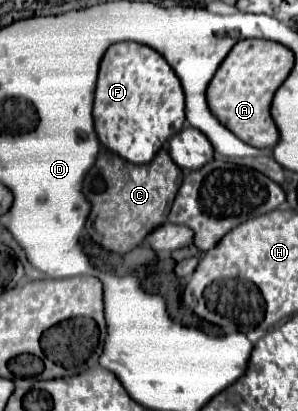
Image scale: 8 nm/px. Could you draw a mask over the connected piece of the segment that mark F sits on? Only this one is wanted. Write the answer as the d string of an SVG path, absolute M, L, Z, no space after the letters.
M141 43L111 45L99 65L93 103L95 133L101 145L125 161L143 165L167 143L185 123L185 97L181 83L169 63L151 47Z

